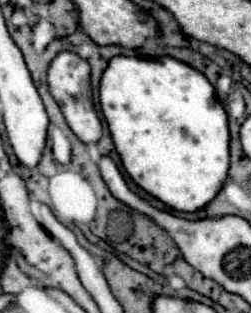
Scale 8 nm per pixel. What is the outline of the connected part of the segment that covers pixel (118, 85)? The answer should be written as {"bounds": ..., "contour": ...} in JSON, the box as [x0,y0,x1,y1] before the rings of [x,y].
{"bounds":[100,56,230,212],"contour":[[[116,56],[102,74],[100,104],[116,152],[134,184],[178,212],[196,212],[214,200],[228,176],[230,132],[228,116],[204,74],[168,56],[154,60]]]}

